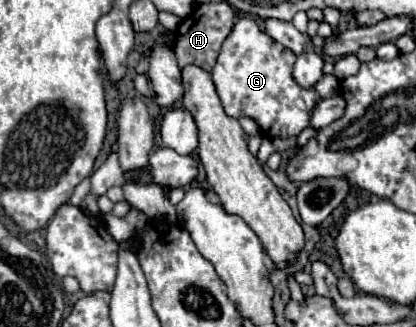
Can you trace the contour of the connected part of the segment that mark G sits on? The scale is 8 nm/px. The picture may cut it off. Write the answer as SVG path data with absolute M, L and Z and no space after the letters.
M240 18L226 38L216 66L212 68L212 80L226 114L232 118L252 118L264 136L298 136L308 126L308 110L312 110L312 102L316 102L318 94L314 88L304 90L294 84L294 62L296 54L266 36L254 18Z

